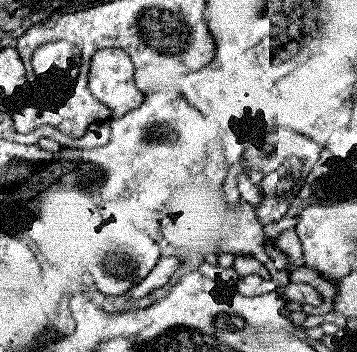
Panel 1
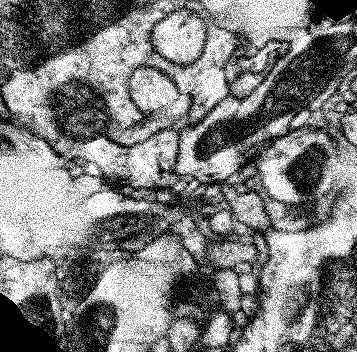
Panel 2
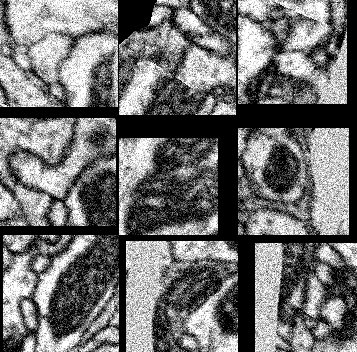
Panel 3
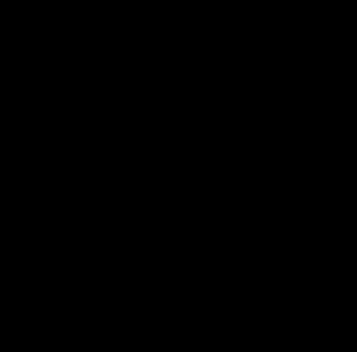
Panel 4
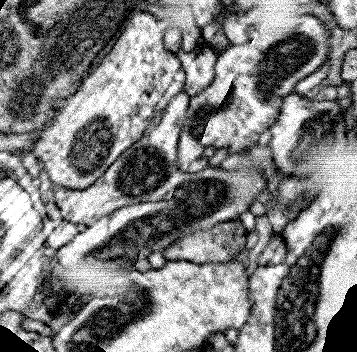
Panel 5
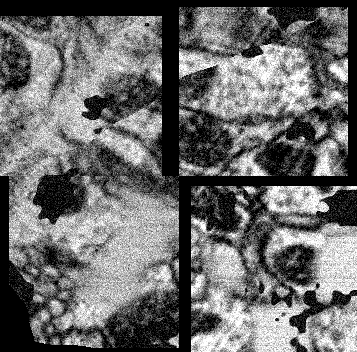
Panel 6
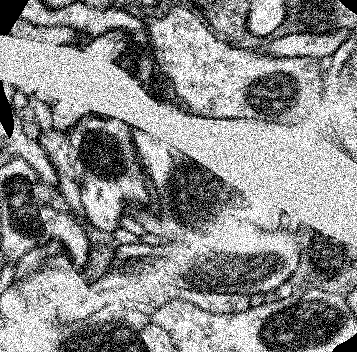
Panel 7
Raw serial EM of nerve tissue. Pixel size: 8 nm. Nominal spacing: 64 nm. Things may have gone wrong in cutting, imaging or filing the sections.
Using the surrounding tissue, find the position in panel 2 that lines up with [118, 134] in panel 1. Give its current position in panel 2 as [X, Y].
[234, 108]

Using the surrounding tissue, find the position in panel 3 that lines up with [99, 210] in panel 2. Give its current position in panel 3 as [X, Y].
[84, 65]

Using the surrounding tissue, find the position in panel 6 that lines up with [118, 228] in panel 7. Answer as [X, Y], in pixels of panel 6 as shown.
[273, 200]

